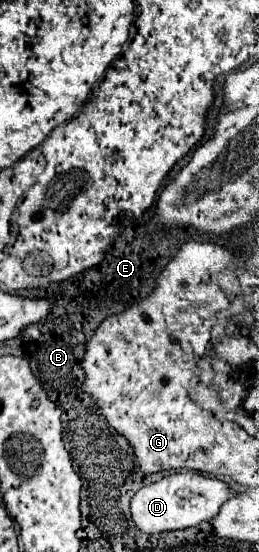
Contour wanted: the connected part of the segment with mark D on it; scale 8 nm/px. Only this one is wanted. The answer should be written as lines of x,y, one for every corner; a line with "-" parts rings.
177,472
177,474
165,476
159,482
151,482
143,486
133,496
129,510
137,530
145,534
159,534
159,532
199,526
201,522
211,520
219,512
221,504
231,496
233,492
219,478
209,478
199,472

